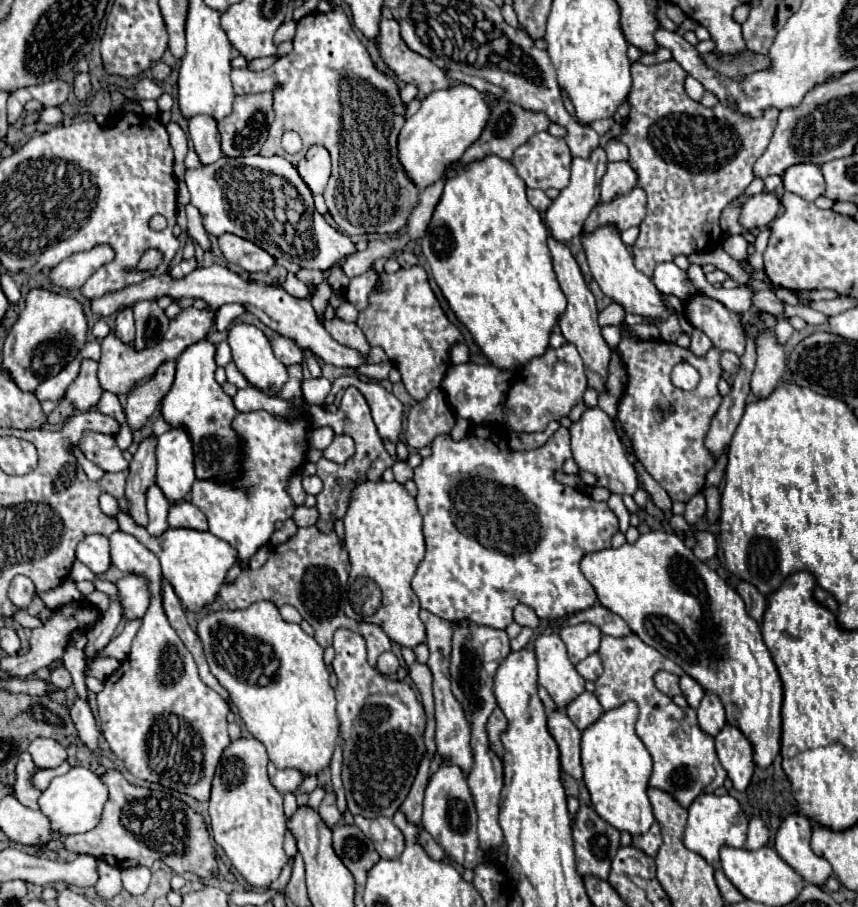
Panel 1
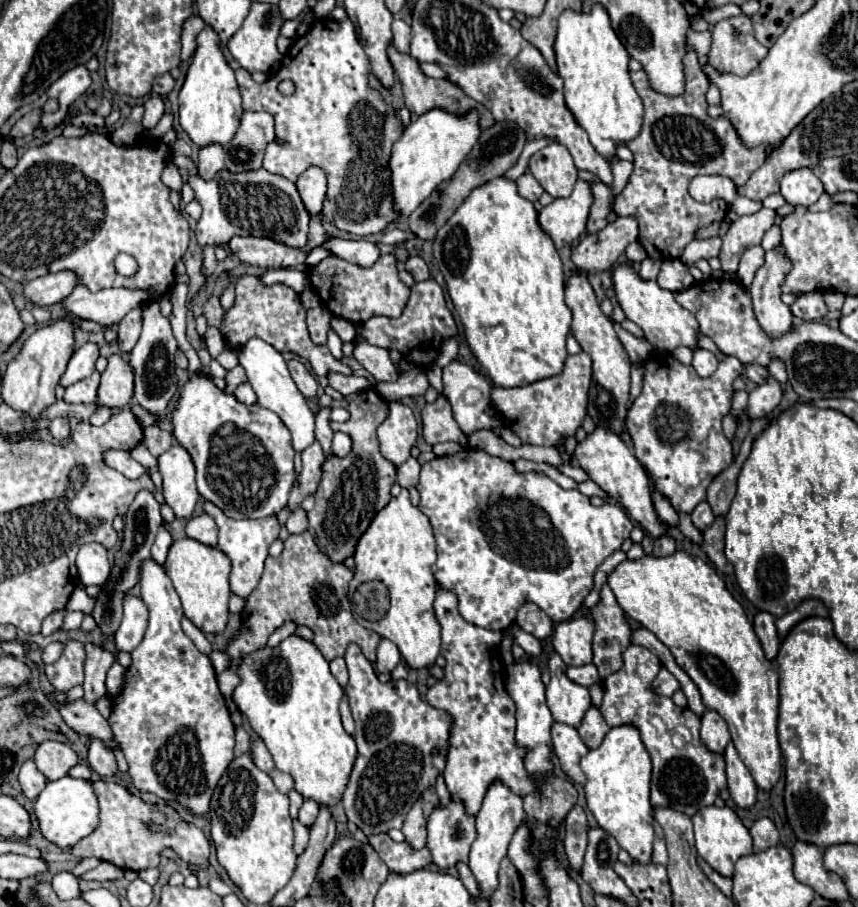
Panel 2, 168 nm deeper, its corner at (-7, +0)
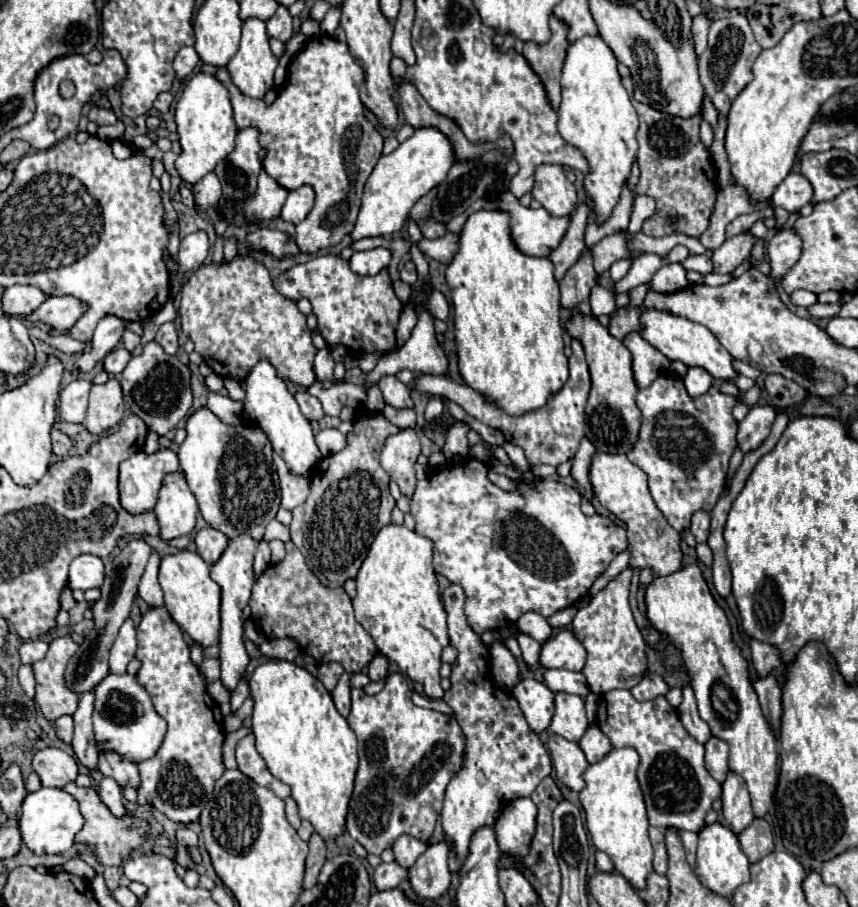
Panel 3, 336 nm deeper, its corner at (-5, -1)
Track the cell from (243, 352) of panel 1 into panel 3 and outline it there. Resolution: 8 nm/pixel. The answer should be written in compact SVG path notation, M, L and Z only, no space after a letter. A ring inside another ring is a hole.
M261 358L251 368L245 382L247 382L247 396L245 396L243 406L245 406L245 412L249 414L249 418L253 422L257 422L257 426L261 426L261 430L265 430L267 438L273 444L273 450L287 462L287 466L295 474L311 472L317 466L317 462L321 460L321 452L315 444L311 422L303 416L295 396L287 390L285 380L277 374L275 366L269 360Z

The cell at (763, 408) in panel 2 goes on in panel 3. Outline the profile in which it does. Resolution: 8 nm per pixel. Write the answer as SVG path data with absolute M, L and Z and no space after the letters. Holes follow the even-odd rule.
M769 404L751 406L749 414L739 422L739 432L737 432L739 448L743 452L755 450L769 436L773 420L775 420L775 410Z

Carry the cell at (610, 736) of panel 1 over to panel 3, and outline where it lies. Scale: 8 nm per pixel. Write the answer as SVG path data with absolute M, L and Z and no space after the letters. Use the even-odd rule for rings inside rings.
M631 746L611 748L611 752L595 764L589 764L583 772L585 788L579 794L581 806L587 818L587 830L593 838L597 850L603 850L615 864L615 868L625 876L625 880L635 888L645 888L645 878L653 872L653 848L647 836L647 810L643 802L643 792L637 780L639 754Z

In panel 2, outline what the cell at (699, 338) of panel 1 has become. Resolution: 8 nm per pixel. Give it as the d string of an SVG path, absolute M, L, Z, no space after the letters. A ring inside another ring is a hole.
M699 349L695 355L693 355L693 369L697 371L697 375L699 377L709 377L711 373L715 373L715 369L717 369L717 359L715 359L715 355L711 353L711 351L707 351L707 349Z

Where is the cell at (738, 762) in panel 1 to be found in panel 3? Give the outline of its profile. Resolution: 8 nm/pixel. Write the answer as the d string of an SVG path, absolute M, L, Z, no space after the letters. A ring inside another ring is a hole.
M733 770L727 772L727 778L723 782L721 800L723 800L723 816L729 828L739 834L741 830L745 830L745 826L751 824L755 814L751 808L751 798L745 786L745 780Z

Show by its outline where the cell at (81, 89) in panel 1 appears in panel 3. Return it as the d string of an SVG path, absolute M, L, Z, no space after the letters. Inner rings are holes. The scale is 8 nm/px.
M93 106L89 110L89 120L95 122L95 124L115 124L117 122L117 116L111 112L111 110L105 110L105 108L99 108L99 106Z

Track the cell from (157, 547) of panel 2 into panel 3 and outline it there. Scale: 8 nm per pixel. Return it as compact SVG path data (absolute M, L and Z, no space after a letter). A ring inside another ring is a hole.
M153 550L151 558L149 558L149 564L143 572L143 578L139 582L139 596L149 606L161 606L163 604L163 590L161 590L161 584L159 584L159 578L157 578L159 562L161 562L161 556L159 556L157 550Z

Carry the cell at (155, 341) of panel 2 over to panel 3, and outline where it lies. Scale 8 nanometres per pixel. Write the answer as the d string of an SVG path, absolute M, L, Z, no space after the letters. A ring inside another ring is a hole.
M151 340L143 346L143 352L139 356L131 356L127 368L121 374L121 388L125 402L129 404L133 414L137 414L149 430L163 436L173 430L181 418L189 414L193 400L189 380L189 368L179 358L167 354L157 340Z

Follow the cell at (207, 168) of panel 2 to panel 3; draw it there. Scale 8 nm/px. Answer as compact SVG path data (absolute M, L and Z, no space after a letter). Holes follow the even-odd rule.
M215 172L205 174L199 182L195 182L193 186L193 194L195 194L195 204L197 208L209 208L215 206L221 198L221 184Z

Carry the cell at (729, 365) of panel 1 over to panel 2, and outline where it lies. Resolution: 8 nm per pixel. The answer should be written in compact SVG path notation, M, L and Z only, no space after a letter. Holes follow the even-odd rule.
M747 365L747 367L745 367L745 377L747 377L749 381L761 385L763 381L767 381L769 371L767 371L765 367L761 367L761 365Z

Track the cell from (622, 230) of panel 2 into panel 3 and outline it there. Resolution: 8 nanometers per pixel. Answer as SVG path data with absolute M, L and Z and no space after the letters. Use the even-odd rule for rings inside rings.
M587 248L579 260L567 270L565 278L559 282L561 286L561 304L565 308L577 308L579 302L589 298L591 288L599 282L599 274L593 268L593 254Z

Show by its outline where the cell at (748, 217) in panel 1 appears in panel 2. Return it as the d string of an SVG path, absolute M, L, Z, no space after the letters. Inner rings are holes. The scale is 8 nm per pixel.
M761 209L755 215L739 217L735 223L731 223L729 231L723 235L723 247L719 253L721 269L729 275L735 275L739 267L739 259L747 247L759 245L763 235L773 227L775 223L775 211L773 209Z

